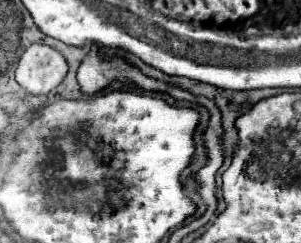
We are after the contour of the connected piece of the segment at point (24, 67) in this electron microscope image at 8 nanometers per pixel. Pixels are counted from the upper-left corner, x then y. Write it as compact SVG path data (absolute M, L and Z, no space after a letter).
M32 44L20 58L18 84L28 94L48 94L54 90L68 72L68 64L54 48L44 44Z

